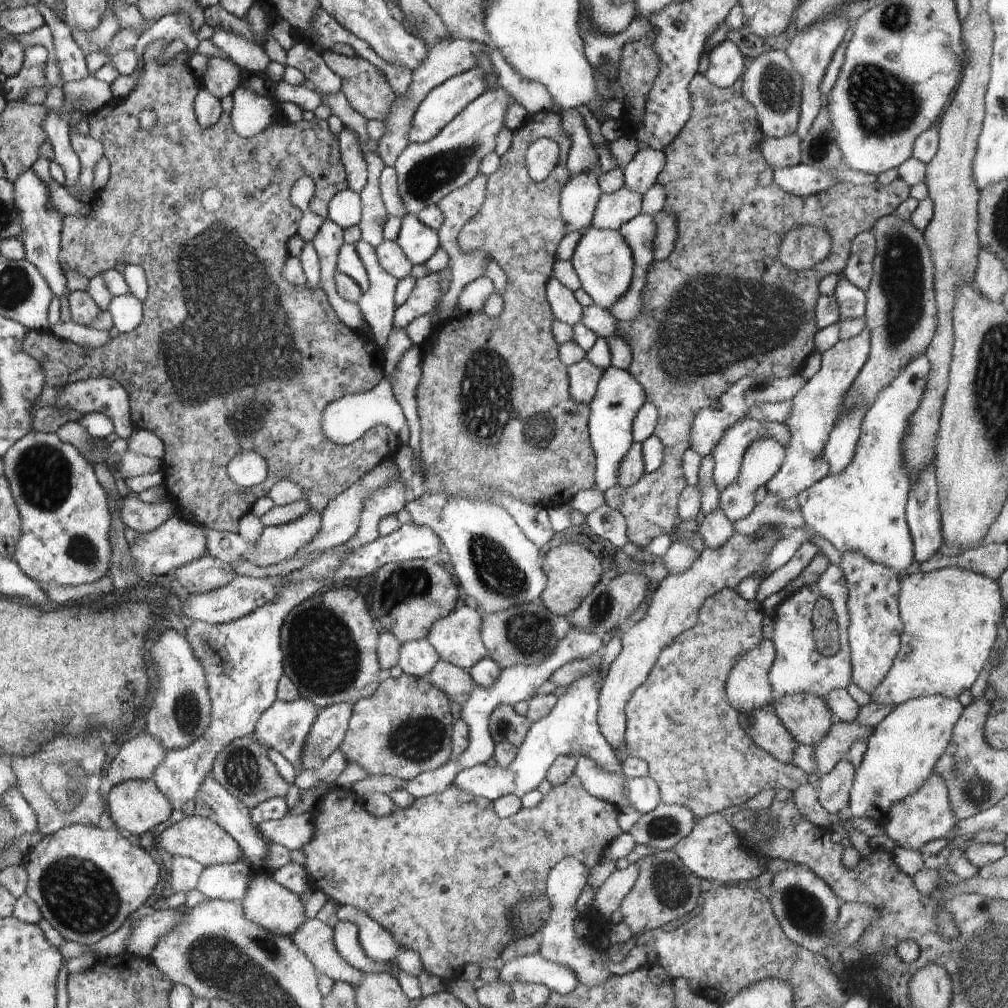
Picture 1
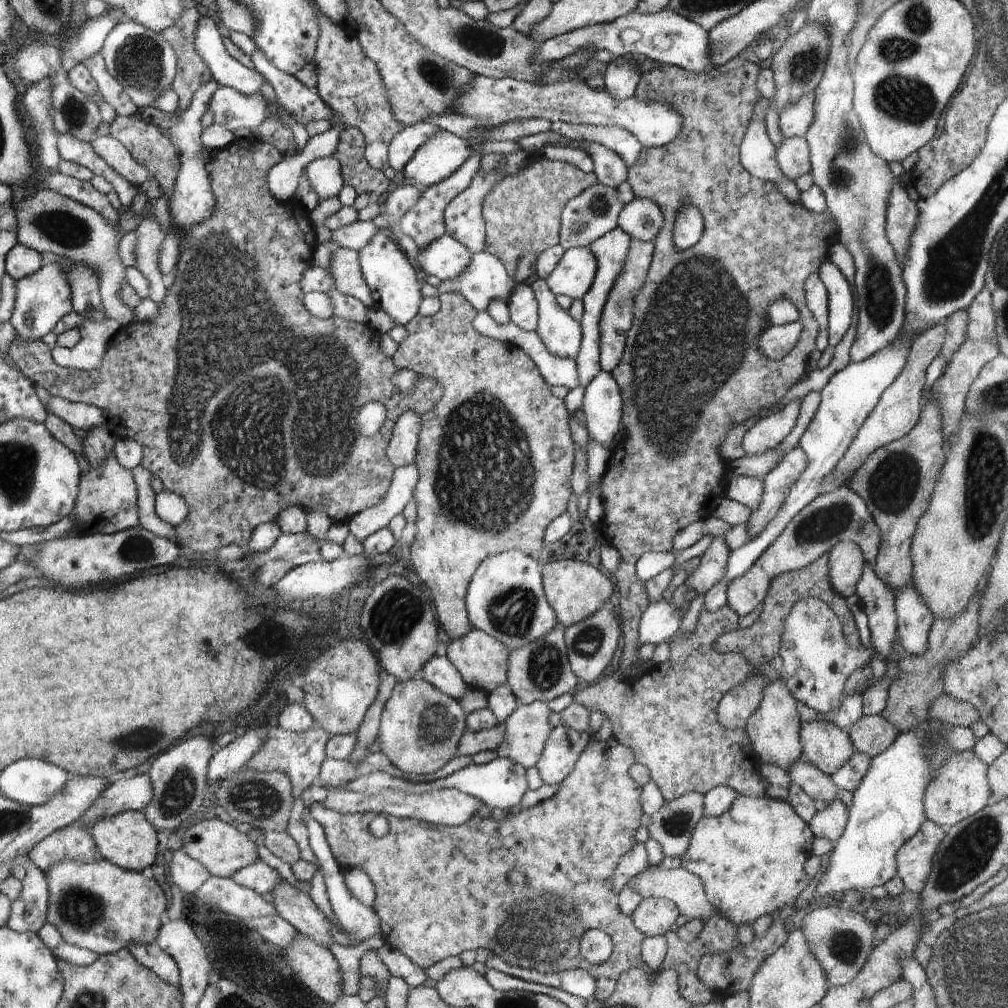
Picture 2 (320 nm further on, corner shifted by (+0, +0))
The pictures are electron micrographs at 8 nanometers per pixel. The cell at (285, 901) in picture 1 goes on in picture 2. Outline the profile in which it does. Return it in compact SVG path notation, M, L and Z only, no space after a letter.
M297 932L296 940L293 940L291 946L282 951L287 965L294 971L294 974L326 1004L334 1004L336 998L343 996L342 973L338 961L332 956L332 953L319 943L313 941L303 934Z

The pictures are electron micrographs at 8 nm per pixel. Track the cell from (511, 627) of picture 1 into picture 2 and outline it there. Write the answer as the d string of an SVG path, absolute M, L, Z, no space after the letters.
M557 624L544 638L509 651L507 685L522 705L534 701L549 703L551 700L570 693L579 680L572 672L563 633Z

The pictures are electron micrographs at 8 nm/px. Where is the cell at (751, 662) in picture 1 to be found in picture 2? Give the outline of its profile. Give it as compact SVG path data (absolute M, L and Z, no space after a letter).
M766 680L760 706L752 713L752 716L748 717L744 730L760 764L774 764L784 772L789 770L789 767L802 754L799 739L801 722L795 700L785 682L781 680L770 683Z

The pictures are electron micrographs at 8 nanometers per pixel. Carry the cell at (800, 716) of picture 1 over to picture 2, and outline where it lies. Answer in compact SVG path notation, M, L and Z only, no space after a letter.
M824 719L801 722L799 739L802 754L829 777L844 766L845 761L850 761L856 751L849 734Z

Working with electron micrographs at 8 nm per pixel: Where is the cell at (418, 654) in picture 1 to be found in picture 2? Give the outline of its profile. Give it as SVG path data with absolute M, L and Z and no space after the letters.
M435 655L419 670L415 678L429 682L455 701L460 701L467 690L464 679L447 657Z

